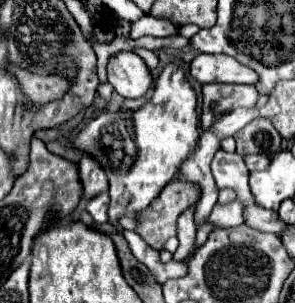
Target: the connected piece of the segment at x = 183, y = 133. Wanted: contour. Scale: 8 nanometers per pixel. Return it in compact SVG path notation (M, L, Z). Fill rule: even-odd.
M167 66L159 74L149 102L143 108L137 112L103 112L73 138L73 144L83 152L93 154L109 174L109 222L119 222L123 214L139 214L177 178L181 164L199 144L199 134L195 132L195 124L199 124L195 106L197 96L185 80L183 70Z

